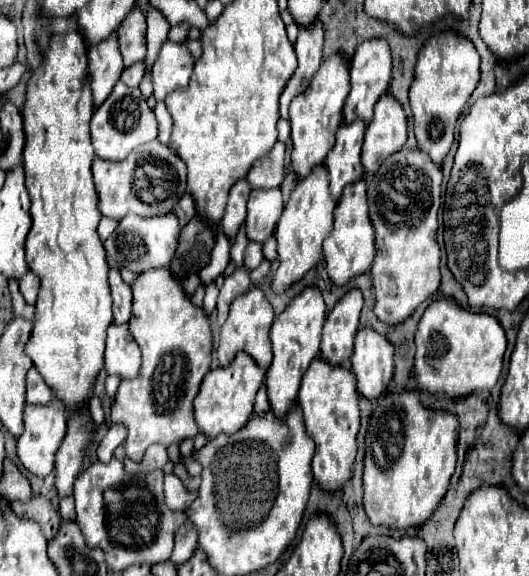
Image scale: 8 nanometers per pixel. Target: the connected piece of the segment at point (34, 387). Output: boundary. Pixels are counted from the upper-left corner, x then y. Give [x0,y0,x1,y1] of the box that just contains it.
[26,367,52,405]

